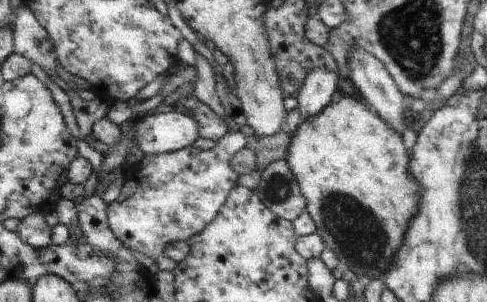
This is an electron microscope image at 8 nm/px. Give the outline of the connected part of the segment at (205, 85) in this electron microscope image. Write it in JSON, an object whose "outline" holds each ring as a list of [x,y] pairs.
{"outline":[[[194,50],[194,65],[196,70],[196,80],[193,84],[192,94],[198,97],[200,101],[204,101],[208,107],[212,107],[222,119],[225,118],[223,114],[223,106],[215,92],[214,78],[211,67],[201,54]]]}

